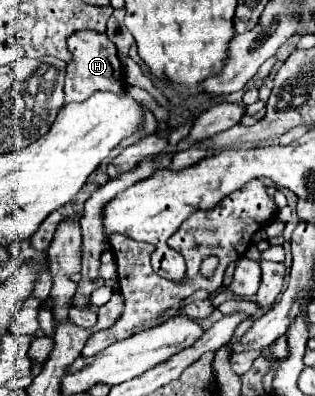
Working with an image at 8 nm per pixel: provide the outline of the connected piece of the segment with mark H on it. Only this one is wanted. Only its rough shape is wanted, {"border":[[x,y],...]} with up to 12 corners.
{"border":[[73,32],[65,102],[125,86],[106,33]]}

